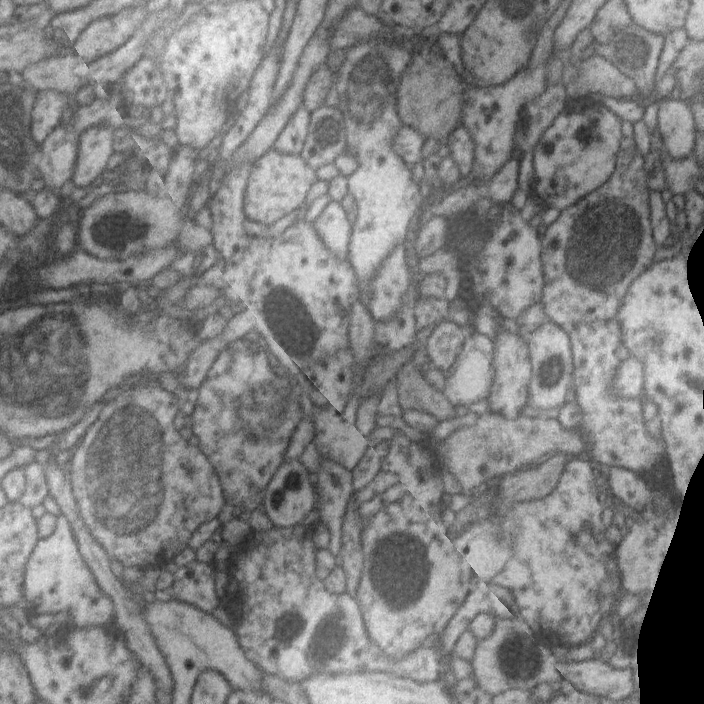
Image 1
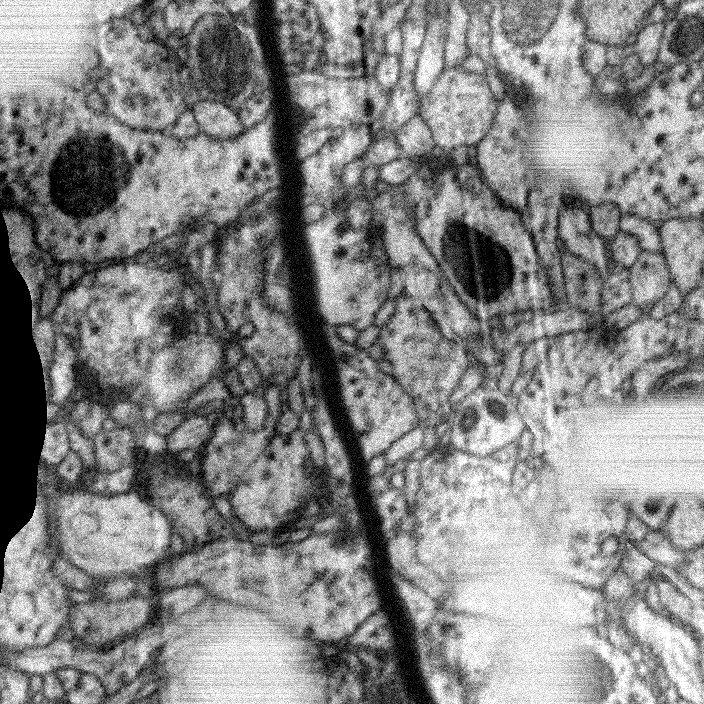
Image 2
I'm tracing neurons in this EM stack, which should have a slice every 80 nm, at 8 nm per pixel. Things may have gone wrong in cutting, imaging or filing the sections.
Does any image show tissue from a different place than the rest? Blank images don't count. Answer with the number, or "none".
none

